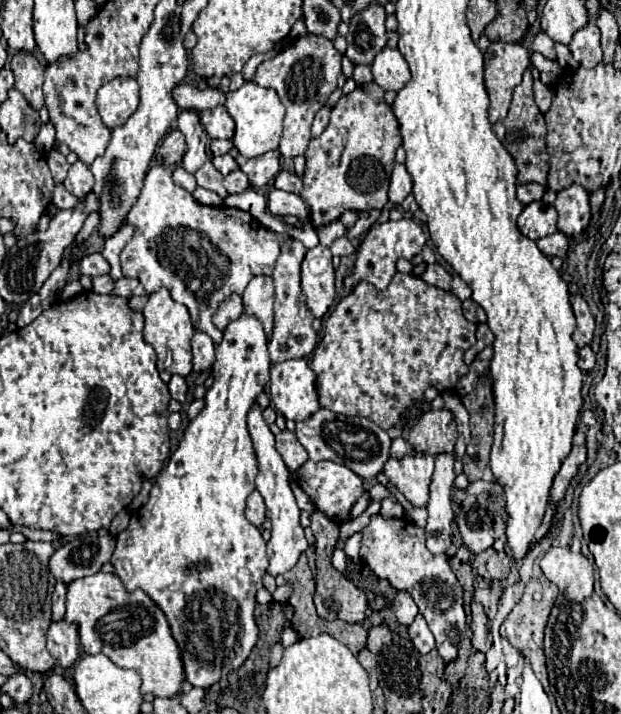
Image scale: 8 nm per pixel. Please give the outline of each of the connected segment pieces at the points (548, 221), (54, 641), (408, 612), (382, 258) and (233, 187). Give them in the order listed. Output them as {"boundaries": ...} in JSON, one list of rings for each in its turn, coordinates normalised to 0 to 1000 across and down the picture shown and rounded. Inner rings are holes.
{"boundaries":[[[[874,282],[852,284],[852,287],[845,287],[842,298],[836,301],[833,318],[845,332],[852,332],[858,338],[890,329],[897,324],[897,296]]],[[[105,867],[85,870],[76,884],[76,909],[92,923],[92,931],[114,934],[127,920],[124,873],[111,873]]],[[[649,828],[639,831],[639,836],[633,842],[633,856],[639,861],[639,870],[646,875],[655,875],[655,878],[668,870],[668,861],[675,861],[675,853],[671,853],[668,842],[662,839],[662,833],[649,831]]],[[[646,307],[646,310],[623,310],[623,312],[610,312],[601,315],[594,321],[594,326],[588,329],[588,335],[578,340],[575,349],[575,360],[572,360],[572,371],[568,380],[552,391],[552,399],[559,408],[572,405],[581,394],[604,399],[610,408],[620,408],[630,388],[639,382],[639,366],[649,363],[665,363],[671,354],[678,354],[681,343],[684,343],[684,329],[678,324],[678,318],[665,310],[665,307]]],[[[382,237],[382,239],[372,239],[372,245],[362,248],[359,259],[369,270],[391,270],[395,265],[404,262],[404,254],[398,251],[398,245],[388,237]]]]}

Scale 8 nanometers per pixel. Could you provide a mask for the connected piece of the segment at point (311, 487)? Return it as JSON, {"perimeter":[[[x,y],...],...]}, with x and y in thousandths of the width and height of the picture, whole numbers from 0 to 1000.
{"perimeter":[[[494,646],[488,654],[478,657],[475,665],[481,671],[485,685],[501,696],[504,707],[514,716],[520,716],[530,727],[536,727],[543,732],[559,730],[565,710],[585,693],[585,676],[581,676],[581,671],[565,657],[559,657],[559,654],[546,651],[546,648],[533,648],[533,646],[514,646],[514,648]]]}

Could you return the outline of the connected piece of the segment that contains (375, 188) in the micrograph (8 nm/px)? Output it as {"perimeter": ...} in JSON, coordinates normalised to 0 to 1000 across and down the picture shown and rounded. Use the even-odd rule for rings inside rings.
{"perimeter":[[[604,113],[575,119],[562,133],[552,133],[543,141],[527,181],[501,195],[491,214],[494,234],[485,279],[501,287],[504,318],[546,307],[556,293],[594,296],[620,290],[636,211],[649,195],[643,169],[636,167],[630,147],[620,144],[617,130],[620,127]]]}

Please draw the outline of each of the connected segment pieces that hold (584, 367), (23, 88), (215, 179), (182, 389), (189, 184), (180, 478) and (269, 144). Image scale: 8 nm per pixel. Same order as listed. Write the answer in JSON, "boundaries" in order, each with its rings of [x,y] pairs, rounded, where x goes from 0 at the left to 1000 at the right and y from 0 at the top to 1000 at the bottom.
{"boundaries":[[[[952,486],[932,489],[932,517],[945,522],[945,520],[955,517],[955,511],[958,511],[958,497],[955,497]]],[[[40,71],[27,74],[18,83],[18,99],[24,102],[24,125],[40,133],[43,144],[50,144],[56,155],[63,155],[69,150],[69,94],[63,91],[60,80]]],[[[333,225],[333,228],[314,242],[314,251],[317,251],[317,259],[320,259],[320,262],[349,268],[349,273],[356,273],[356,276],[366,273],[366,268],[356,262],[356,242],[353,242],[346,234],[340,234],[340,225]]],[[[279,525],[275,534],[272,534],[272,548],[275,548],[275,556],[288,564],[298,562],[298,553],[301,553],[301,536],[291,525]]],[[[285,234],[282,239],[279,239],[279,251],[282,251],[282,256],[285,259],[291,259],[291,262],[298,262],[301,268],[311,268],[314,265],[314,251],[311,251],[311,245],[308,242],[301,242],[295,234]]],[[[391,438],[385,447],[372,450],[359,461],[359,475],[356,475],[356,480],[346,483],[346,508],[340,511],[346,534],[330,550],[330,570],[324,573],[324,578],[314,587],[304,590],[304,595],[301,595],[301,601],[295,606],[295,615],[288,618],[288,626],[275,637],[269,654],[262,654],[256,668],[250,671],[240,702],[224,713],[221,727],[209,727],[208,738],[198,746],[188,749],[188,766],[185,766],[185,775],[179,780],[185,803],[198,814],[205,828],[230,825],[259,850],[259,856],[269,861],[279,892],[291,906],[295,931],[298,931],[298,951],[311,962],[333,965],[343,957],[349,957],[356,948],[369,945],[375,937],[388,934],[391,926],[401,920],[404,909],[414,901],[414,875],[411,875],[411,867],[407,867],[407,850],[411,850],[411,831],[420,822],[420,811],[424,811],[424,805],[430,800],[430,775],[427,775],[427,758],[424,758],[417,741],[395,727],[395,699],[411,685],[411,668],[417,662],[417,648],[411,643],[404,609],[398,604],[398,578],[414,564],[417,550],[427,548],[427,539],[433,536],[433,514],[436,514],[436,506],[433,506],[433,494],[430,494],[430,466],[424,464],[424,452],[417,452],[417,447],[411,447],[407,441]]],[[[395,113],[395,119],[382,127],[366,130],[366,144],[362,144],[369,161],[378,169],[378,189],[375,189],[375,203],[385,209],[385,214],[398,223],[424,217],[430,211],[440,211],[449,206],[452,183],[456,183],[456,164],[459,164],[459,150],[452,147],[446,130],[440,125],[417,122],[404,113]]]]}

